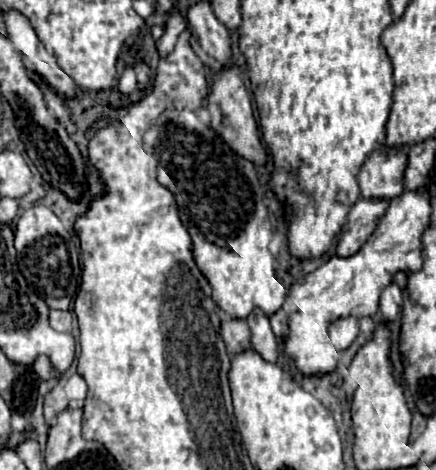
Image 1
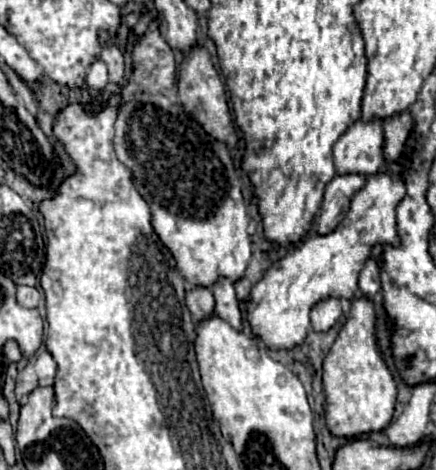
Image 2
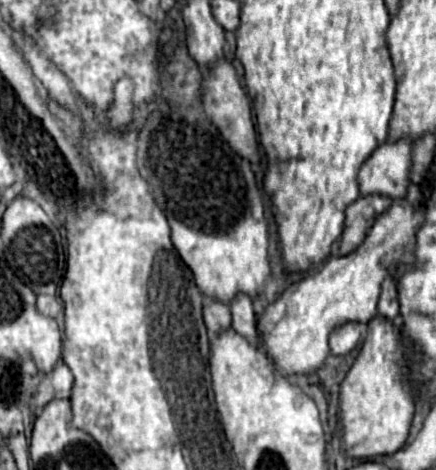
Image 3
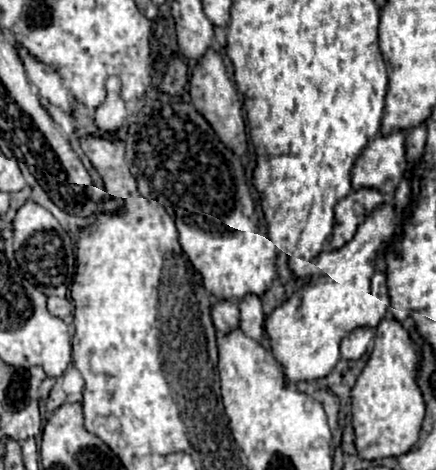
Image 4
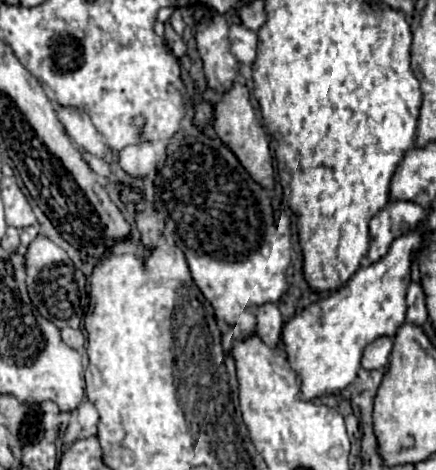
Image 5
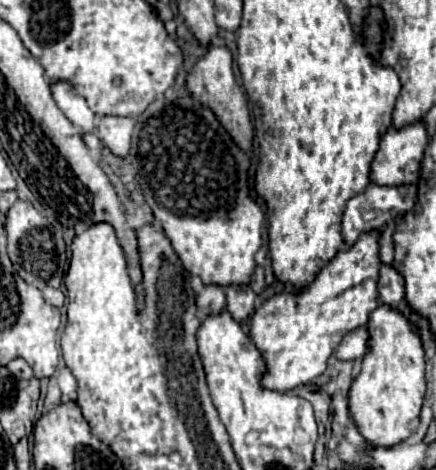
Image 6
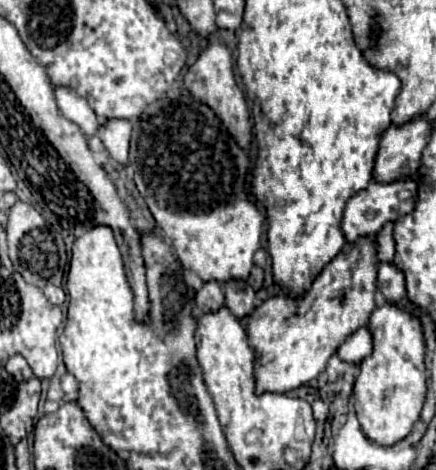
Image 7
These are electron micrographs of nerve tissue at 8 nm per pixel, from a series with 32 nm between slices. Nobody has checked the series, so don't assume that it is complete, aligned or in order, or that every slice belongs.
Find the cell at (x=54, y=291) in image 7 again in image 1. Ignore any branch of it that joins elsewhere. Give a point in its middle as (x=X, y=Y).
(x=61, y=320)

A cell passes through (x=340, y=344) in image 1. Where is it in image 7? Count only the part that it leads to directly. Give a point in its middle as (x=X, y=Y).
(x=359, y=344)

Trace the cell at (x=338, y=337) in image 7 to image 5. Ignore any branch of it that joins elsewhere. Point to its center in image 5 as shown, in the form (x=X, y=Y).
(x=325, y=343)

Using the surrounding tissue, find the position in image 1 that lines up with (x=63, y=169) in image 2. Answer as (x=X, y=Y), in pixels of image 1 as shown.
(x=101, y=192)

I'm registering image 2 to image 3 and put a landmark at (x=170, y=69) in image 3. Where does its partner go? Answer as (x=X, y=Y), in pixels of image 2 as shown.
(x=142, y=53)

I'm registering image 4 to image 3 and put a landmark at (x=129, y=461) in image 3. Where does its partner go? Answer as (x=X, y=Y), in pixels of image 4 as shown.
(x=139, y=465)

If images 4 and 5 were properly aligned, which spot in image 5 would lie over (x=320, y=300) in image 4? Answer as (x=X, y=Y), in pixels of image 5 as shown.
(x=337, y=309)

